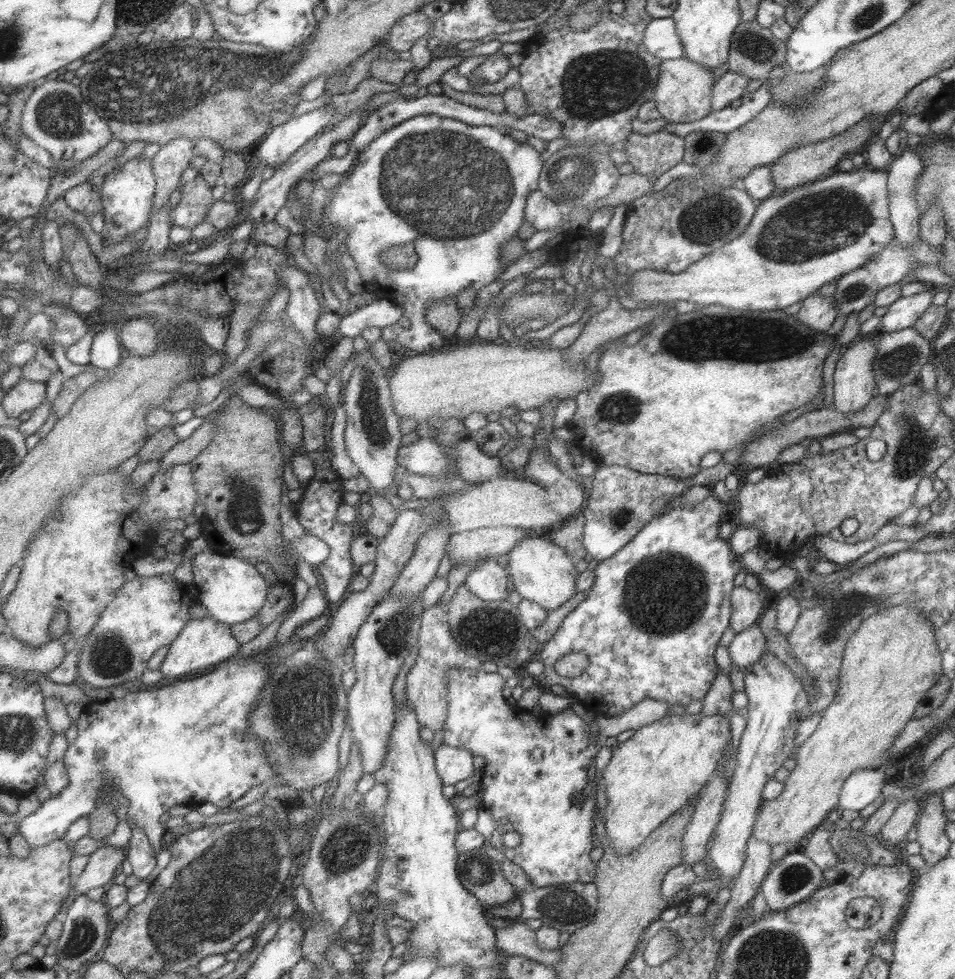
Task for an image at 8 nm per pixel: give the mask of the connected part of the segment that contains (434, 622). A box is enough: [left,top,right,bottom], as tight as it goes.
[404,604,481,733]

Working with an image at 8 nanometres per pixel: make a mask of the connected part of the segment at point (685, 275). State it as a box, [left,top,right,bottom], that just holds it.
[625,166,893,310]

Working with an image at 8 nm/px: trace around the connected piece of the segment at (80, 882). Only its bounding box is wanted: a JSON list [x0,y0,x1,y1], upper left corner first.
[74,846,126,896]

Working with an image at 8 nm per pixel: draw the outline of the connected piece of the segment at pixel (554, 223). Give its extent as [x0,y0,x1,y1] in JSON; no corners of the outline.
[523,188,563,231]

